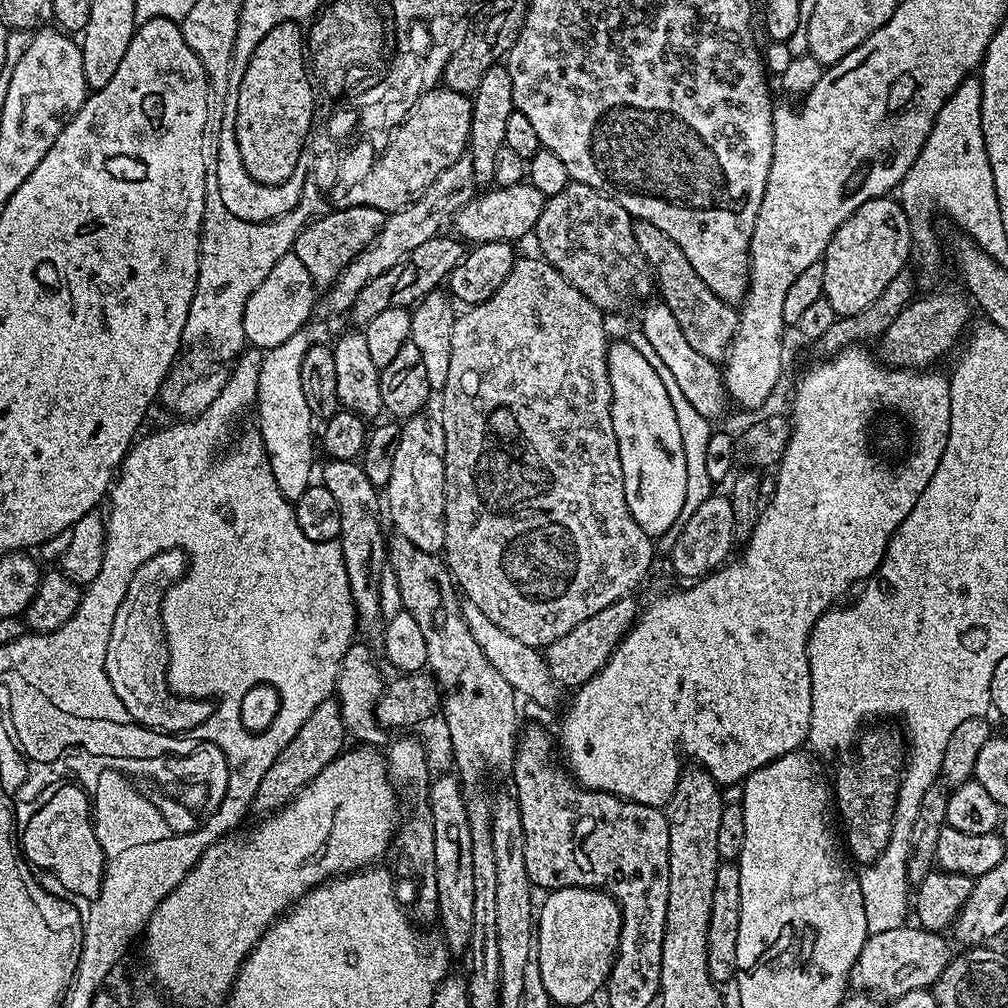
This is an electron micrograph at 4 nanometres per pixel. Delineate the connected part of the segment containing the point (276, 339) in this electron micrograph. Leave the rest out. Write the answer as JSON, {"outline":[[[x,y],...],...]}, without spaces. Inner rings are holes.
{"outline":[[[295,251],[287,252],[282,258],[278,258],[274,270],[262,278],[262,286],[250,294],[250,302],[246,302],[246,314],[244,315],[244,338],[251,347],[267,350],[272,347],[281,346],[286,338],[297,334],[298,330],[305,327],[313,319],[312,307],[318,304],[318,289],[312,283],[310,270],[302,266],[302,258],[298,258]]]}

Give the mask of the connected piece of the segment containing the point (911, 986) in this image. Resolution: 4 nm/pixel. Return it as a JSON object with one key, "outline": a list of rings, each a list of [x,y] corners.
{"outline":[[[919,926],[871,934],[863,944],[862,954],[851,968],[849,983],[855,991],[865,991],[880,998],[895,998],[910,994],[912,990],[931,989],[954,955],[944,939],[941,933],[927,932]]]}

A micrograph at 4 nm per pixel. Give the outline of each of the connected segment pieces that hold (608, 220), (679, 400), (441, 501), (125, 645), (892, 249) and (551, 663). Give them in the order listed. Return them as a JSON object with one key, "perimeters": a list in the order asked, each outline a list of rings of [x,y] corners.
{"perimeters":[[[[568,183],[558,194],[547,197],[544,209],[534,229],[534,237],[540,243],[539,255],[547,260],[554,270],[562,274],[580,293],[605,314],[620,312],[627,304],[647,301],[654,292],[654,277],[648,259],[642,254],[632,229],[634,217],[617,200],[612,200],[603,192],[594,190],[585,184]]],[[[636,334],[636,337],[631,337],[630,343],[634,346],[634,350],[638,350],[638,354],[642,354],[642,358],[646,358],[646,362],[650,362],[650,366],[654,366],[654,370],[658,370],[658,378],[662,378],[662,386],[666,386],[666,394],[670,394],[670,402],[674,402],[675,418],[678,420],[678,430],[681,431],[683,454],[686,455],[686,493],[685,501],[682,502],[682,511],[669,530],[653,539],[655,553],[668,556],[671,555],[674,545],[678,542],[678,537],[685,529],[691,515],[698,510],[699,506],[702,506],[703,502],[706,502],[708,497],[714,494],[714,481],[710,478],[706,469],[707,443],[714,430],[711,421],[699,414],[698,410],[691,406],[690,402],[682,395],[678,382],[674,382],[670,370],[666,370],[666,362],[662,362],[662,358],[658,358],[654,346],[650,346],[650,341],[644,335]]],[[[428,415],[407,417],[401,425],[393,473],[384,489],[384,504],[397,535],[406,538],[420,550],[438,554],[445,546],[445,431],[437,417]]],[[[171,548],[154,554],[130,578],[124,601],[114,614],[114,626],[110,630],[110,642],[106,646],[106,674],[118,702],[126,706],[132,718],[142,727],[158,732],[172,732],[176,728],[194,728],[211,718],[214,704],[211,699],[187,700],[168,688],[168,646],[164,623],[160,616],[160,604],[164,592],[185,575],[190,563],[182,548]]],[[[873,196],[870,202],[862,202],[856,209],[848,213],[846,219],[840,221],[840,225],[832,230],[830,242],[824,245],[822,263],[824,265],[824,297],[834,306],[837,317],[856,316],[886,286],[890,286],[890,278],[894,278],[900,272],[905,271],[908,260],[908,251],[913,251],[912,227],[908,222],[908,215],[904,213],[899,199],[888,196]]],[[[631,595],[623,596],[618,602],[606,606],[606,610],[600,610],[598,614],[586,618],[586,622],[578,622],[578,626],[574,626],[570,634],[562,634],[562,638],[548,645],[546,649],[548,668],[557,684],[565,689],[575,690],[598,675],[606,666],[613,650],[619,646],[624,635],[632,629],[632,625],[638,619],[638,607],[636,608],[632,599]]]]}

